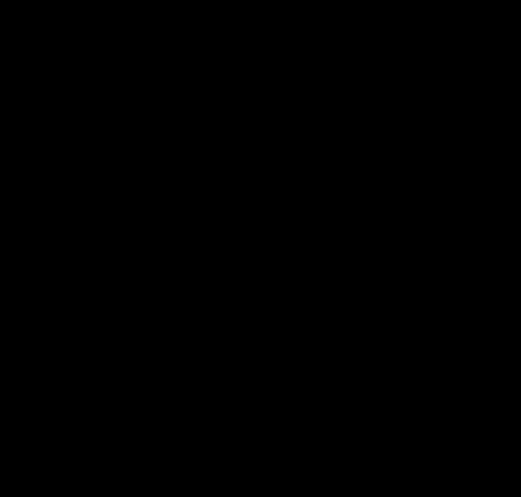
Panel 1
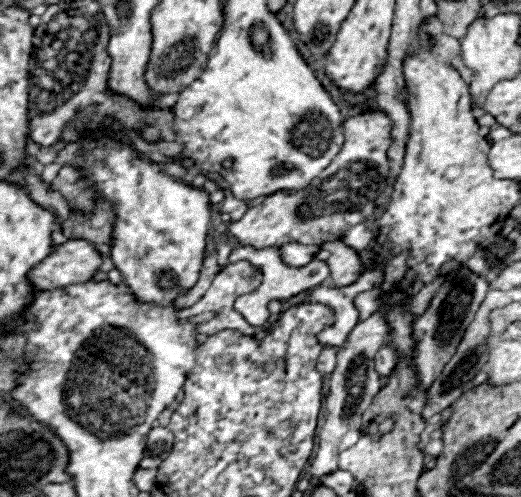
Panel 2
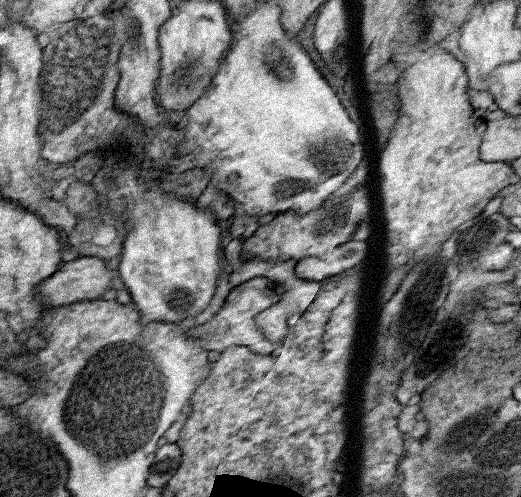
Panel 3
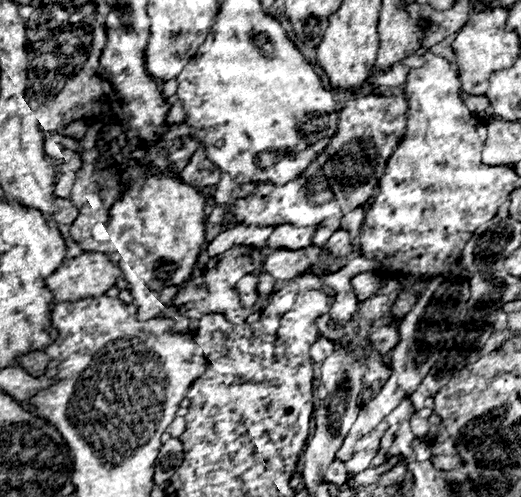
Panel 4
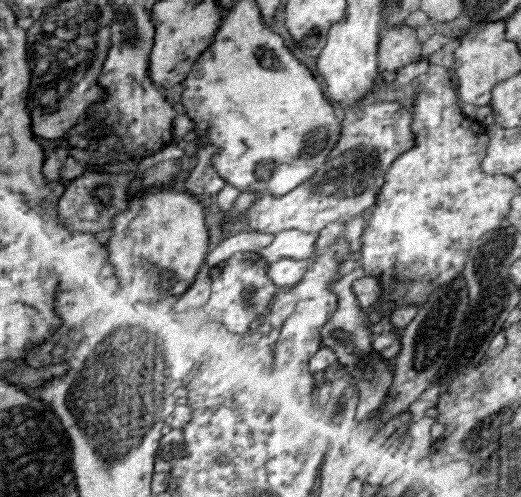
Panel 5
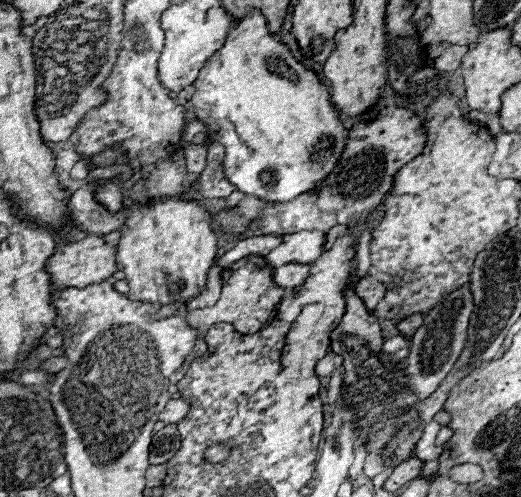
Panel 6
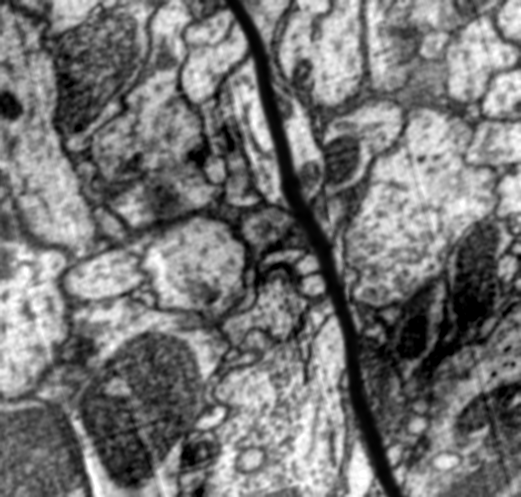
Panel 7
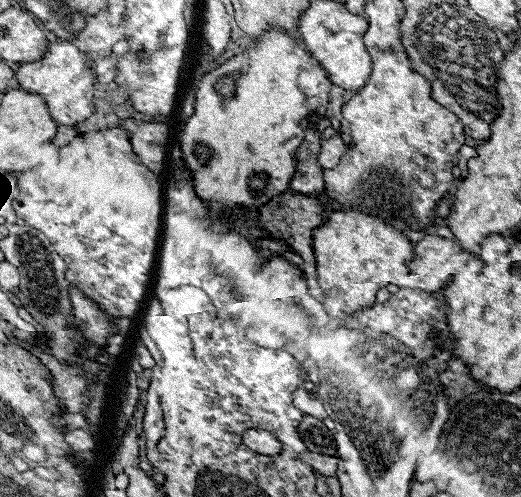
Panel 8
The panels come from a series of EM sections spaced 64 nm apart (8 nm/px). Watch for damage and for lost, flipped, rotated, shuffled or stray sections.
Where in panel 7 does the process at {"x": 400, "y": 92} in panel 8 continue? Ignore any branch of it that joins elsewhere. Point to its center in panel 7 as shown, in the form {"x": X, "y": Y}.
{"x": 158, "y": 135}

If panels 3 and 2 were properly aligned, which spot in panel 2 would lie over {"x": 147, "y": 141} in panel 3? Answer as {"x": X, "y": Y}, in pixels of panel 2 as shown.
{"x": 140, "y": 123}

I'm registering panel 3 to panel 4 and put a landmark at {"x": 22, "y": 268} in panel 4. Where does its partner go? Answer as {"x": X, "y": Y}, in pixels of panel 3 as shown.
{"x": 18, "y": 272}

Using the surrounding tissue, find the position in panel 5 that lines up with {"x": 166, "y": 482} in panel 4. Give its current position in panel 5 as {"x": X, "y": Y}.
{"x": 165, "y": 473}

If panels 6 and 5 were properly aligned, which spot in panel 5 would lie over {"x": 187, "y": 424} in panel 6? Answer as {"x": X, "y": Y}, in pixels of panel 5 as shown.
{"x": 194, "y": 429}

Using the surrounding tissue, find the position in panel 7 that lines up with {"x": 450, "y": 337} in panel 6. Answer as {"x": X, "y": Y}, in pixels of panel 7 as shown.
{"x": 427, "y": 325}

